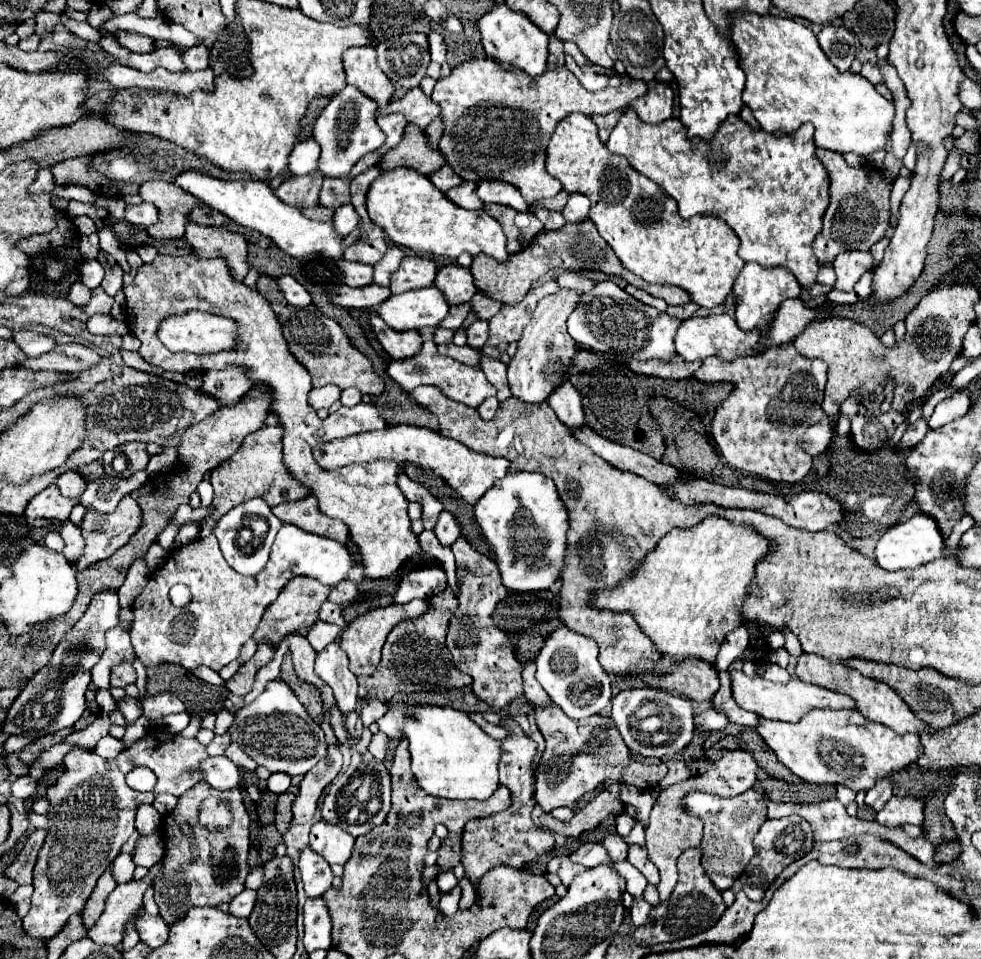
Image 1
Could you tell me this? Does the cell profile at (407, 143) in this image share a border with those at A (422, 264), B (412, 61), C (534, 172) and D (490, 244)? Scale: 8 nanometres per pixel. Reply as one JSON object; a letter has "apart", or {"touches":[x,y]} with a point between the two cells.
{"A":"apart","B":"apart","C":{"touches":[443,154]},"D":{"touches":[408,167]}}

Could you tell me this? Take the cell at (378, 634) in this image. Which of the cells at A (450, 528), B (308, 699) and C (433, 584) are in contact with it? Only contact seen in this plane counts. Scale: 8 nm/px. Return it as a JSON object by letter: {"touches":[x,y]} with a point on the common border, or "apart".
{"A":"apart","B":"apart","C":{"touches":[411,600]}}

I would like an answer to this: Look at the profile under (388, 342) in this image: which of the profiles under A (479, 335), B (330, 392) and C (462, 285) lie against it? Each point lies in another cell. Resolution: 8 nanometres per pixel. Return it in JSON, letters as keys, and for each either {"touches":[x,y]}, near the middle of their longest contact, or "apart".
{"A":"apart","B":"apart","C":"apart"}

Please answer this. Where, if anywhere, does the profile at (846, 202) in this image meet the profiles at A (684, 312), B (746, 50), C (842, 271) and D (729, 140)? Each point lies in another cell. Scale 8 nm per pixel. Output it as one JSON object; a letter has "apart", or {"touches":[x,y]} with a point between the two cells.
{"A":"apart","B":{"touches":[831,150]},"C":{"touches":[839,254]},"D":{"touches":[823,213]}}

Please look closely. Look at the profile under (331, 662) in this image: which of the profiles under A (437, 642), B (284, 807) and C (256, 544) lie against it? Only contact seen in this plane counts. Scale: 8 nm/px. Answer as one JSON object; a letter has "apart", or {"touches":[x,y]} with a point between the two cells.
{"A":{"touches":[357,689]},"B":"apart","C":"apart"}

